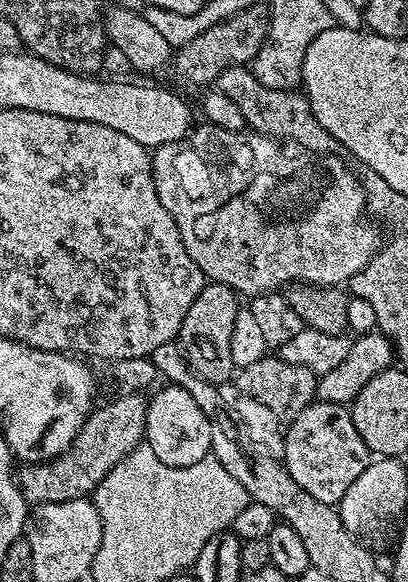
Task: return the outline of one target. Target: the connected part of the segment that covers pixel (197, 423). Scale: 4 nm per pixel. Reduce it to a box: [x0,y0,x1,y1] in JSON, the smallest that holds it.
[144,384,211,468]

